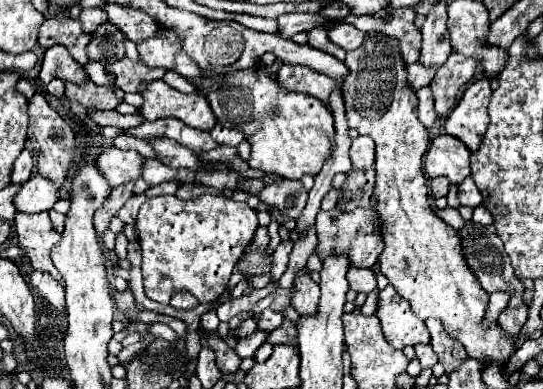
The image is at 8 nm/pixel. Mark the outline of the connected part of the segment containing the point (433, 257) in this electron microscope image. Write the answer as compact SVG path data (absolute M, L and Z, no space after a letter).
M368 33L366 41L346 55L350 75L344 79L342 91L344 91L344 103L346 103L346 117L350 129L356 129L360 135L368 135L376 143L376 213L380 217L380 235L384 241L384 251L380 255L380 271L384 277L394 285L400 297L404 297L412 311L422 319L440 319L446 333L460 341L466 349L466 353L474 359L488 359L492 365L508 363L510 355L514 353L516 339L500 331L498 325L482 327L484 311L488 305L488 293L480 287L480 281L472 273L472 269L466 263L466 257L462 253L462 239L458 233L444 223L430 205L430 193L428 193L428 179L422 171L422 157L426 153L426 139L430 143L428 131L424 125L416 119L416 93L408 91L408 81L404 75L404 61L400 57L400 47L396 39L388 39L384 33Z

